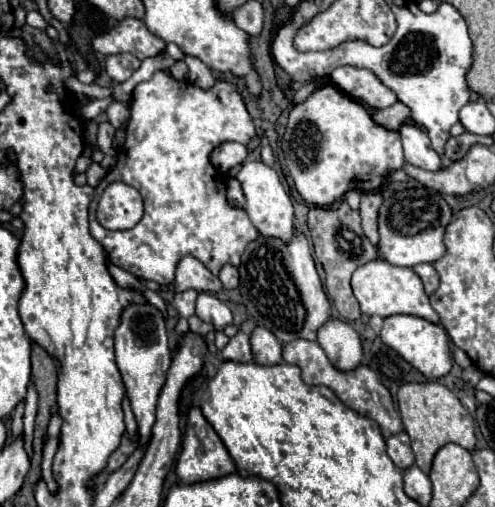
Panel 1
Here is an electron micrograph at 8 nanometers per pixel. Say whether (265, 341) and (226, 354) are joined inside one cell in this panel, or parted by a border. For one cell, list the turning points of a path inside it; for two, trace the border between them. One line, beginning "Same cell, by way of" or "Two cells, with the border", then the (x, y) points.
Two cells, with the border (253, 361), (253, 353), (251, 352), (249, 338), (251, 332), (256, 327)

